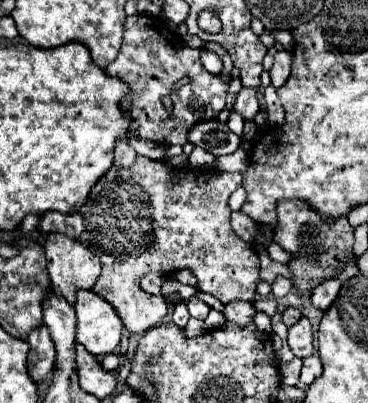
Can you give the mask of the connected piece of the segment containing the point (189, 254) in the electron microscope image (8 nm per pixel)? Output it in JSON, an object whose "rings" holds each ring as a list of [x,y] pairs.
{"rings":[[[137,156],[137,162],[131,168],[117,170],[115,166],[95,184],[91,190],[89,200],[81,206],[75,214],[61,214],[61,212],[45,212],[39,222],[39,230],[49,232],[61,232],[65,236],[71,236],[79,242],[83,242],[87,248],[91,248],[101,264],[103,272],[95,284],[95,292],[103,296],[111,306],[115,306],[117,314],[121,314],[121,320],[129,332],[143,334],[145,330],[161,324],[163,316],[167,314],[167,302],[135,302],[135,292],[139,292],[139,280],[143,272],[161,272],[163,276],[169,276],[171,270],[183,270],[189,268],[197,280],[199,290],[213,294],[223,304],[233,300],[253,300],[255,288],[259,278],[259,258],[257,252],[251,248],[251,244],[243,242],[231,228],[231,208],[229,208],[229,196],[235,188],[241,186],[241,174],[231,172],[217,172],[213,168],[201,170],[201,168],[175,168],[173,176],[167,170],[163,162],[149,160],[145,156]]]}

